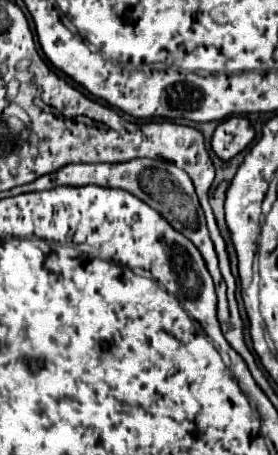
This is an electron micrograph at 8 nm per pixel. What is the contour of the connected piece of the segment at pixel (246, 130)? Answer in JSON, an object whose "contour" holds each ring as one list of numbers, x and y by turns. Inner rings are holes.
{"contour":[[232,116,218,124,214,136,212,136,212,150,218,158,230,160,236,154,240,154,250,142,254,140,254,128,246,118]]}

